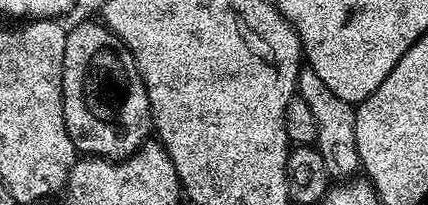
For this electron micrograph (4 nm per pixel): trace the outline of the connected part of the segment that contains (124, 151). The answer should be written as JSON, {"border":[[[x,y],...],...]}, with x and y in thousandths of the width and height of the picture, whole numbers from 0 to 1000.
{"border":[[[224,93],[164,132],[147,244],[147,556],[157,654],[199,761],[280,790],[350,678],[357,561],[311,268],[269,161]]]}

